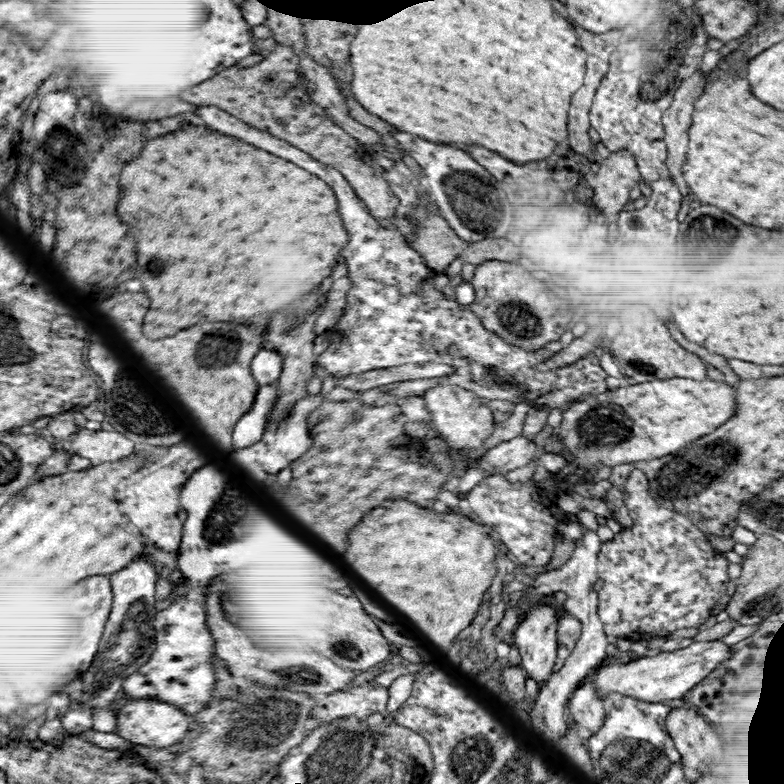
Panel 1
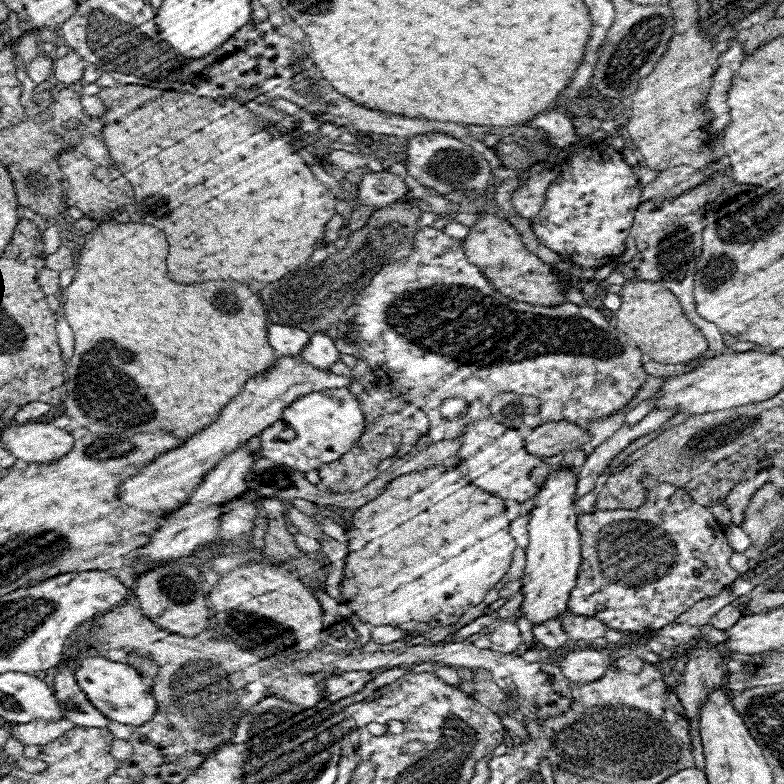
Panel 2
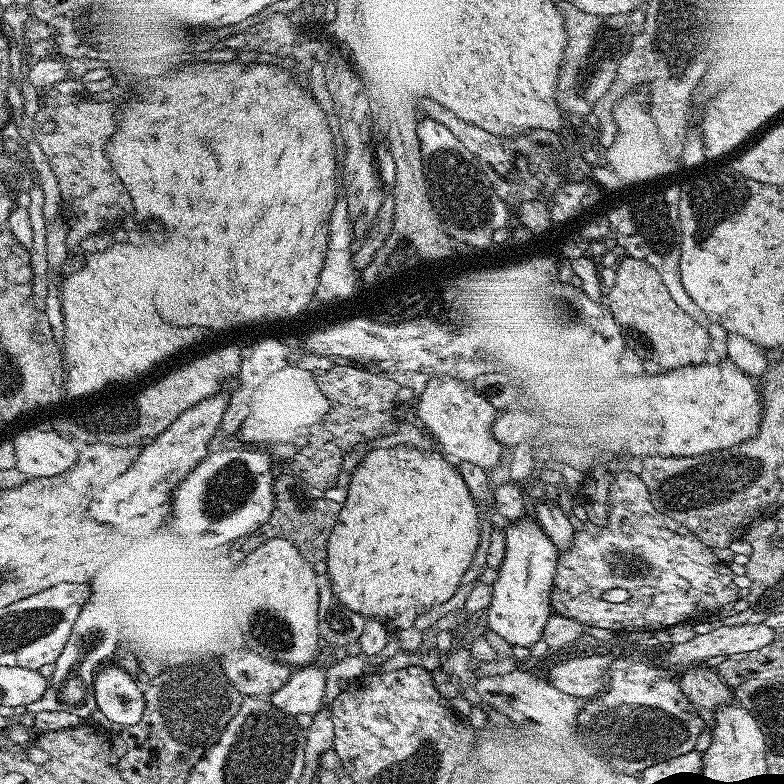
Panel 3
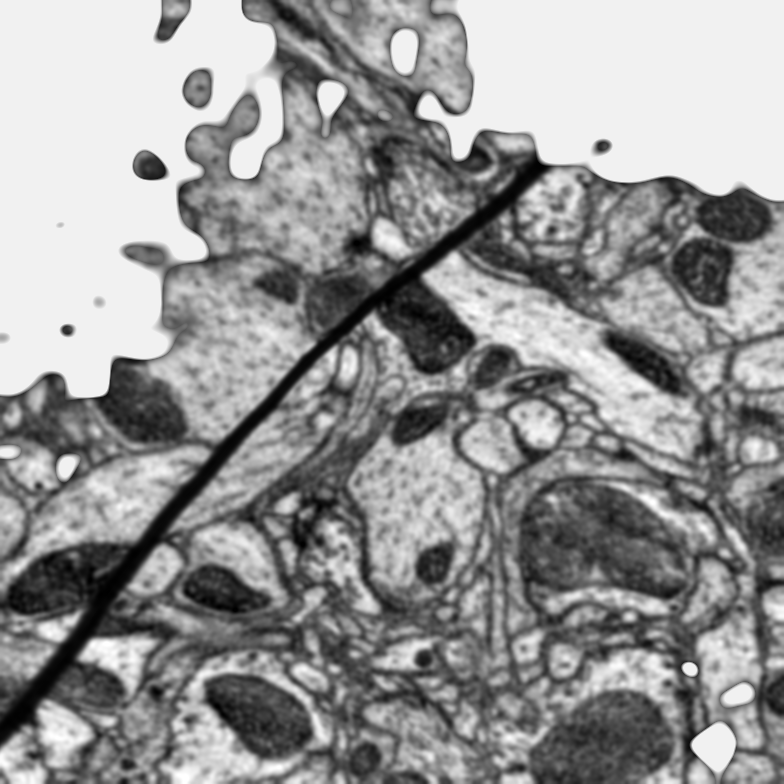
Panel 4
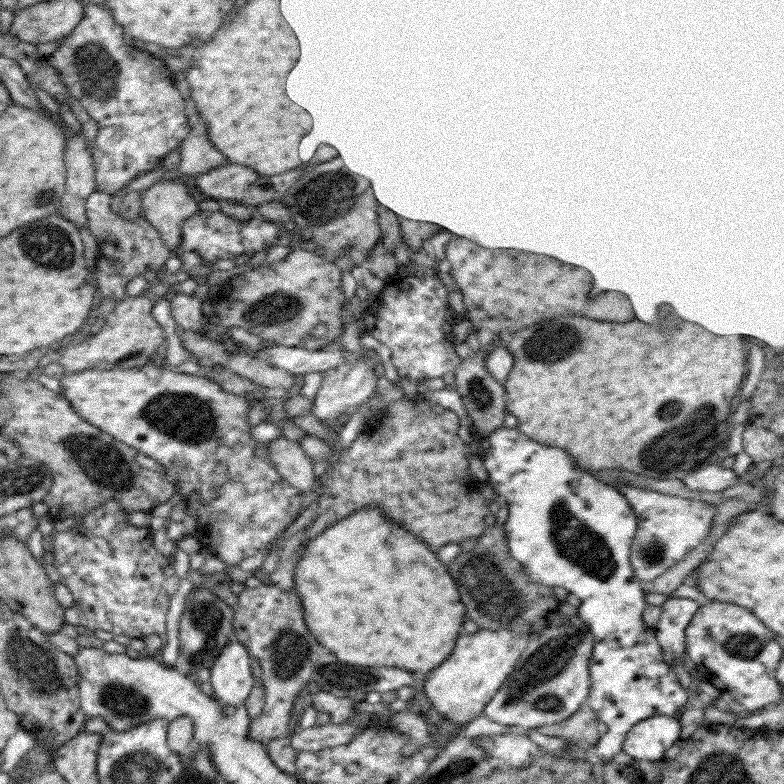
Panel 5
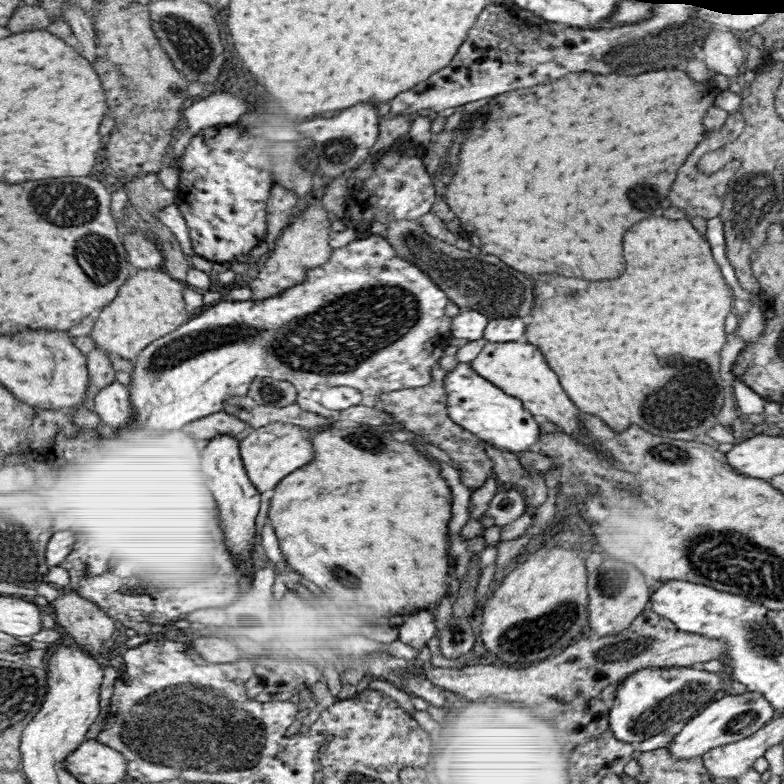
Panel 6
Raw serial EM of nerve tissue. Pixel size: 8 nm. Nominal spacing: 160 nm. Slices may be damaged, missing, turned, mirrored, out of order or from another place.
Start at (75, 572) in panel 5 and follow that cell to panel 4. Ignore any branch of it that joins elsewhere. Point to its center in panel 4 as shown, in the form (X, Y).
(629, 545)

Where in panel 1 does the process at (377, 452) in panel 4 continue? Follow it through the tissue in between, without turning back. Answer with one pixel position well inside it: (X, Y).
(414, 578)

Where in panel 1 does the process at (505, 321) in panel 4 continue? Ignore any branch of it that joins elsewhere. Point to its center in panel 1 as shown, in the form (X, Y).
(396, 319)

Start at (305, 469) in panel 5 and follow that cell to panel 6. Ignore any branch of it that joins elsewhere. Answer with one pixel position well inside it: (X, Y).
(220, 423)

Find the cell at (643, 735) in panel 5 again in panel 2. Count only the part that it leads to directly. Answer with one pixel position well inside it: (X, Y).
(115, 690)

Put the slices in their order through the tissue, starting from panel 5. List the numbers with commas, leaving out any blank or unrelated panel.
5, 1, 3, 2, 6, 4

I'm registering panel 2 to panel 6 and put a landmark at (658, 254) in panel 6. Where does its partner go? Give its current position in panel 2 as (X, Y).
(133, 246)

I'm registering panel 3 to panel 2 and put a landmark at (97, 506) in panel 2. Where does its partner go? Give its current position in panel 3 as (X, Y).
(97, 517)

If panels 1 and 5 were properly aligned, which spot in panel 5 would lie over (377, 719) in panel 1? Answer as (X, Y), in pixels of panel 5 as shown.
(456, 755)

